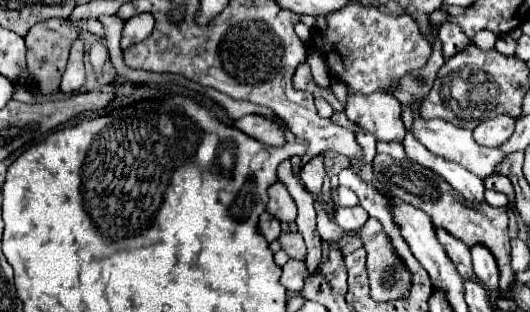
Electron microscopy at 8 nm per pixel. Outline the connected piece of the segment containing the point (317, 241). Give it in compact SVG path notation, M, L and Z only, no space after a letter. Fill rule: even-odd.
M283 160L277 168L277 182L285 182L289 188L291 198L297 202L297 228L307 244L307 260L305 264L309 270L315 268L315 264L321 258L321 238L315 228L315 208L313 208L313 196L303 188L303 184L293 176L291 162Z

